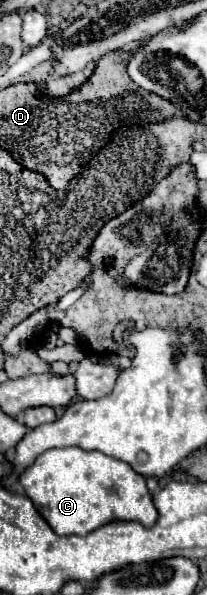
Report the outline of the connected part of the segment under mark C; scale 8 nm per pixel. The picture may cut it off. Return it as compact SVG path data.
M80 447L48 449L20 475L20 485L58 535L86 535L114 521L138 521L144 527L152 527L158 519L146 479L132 471L130 463L100 451L84 451Z

